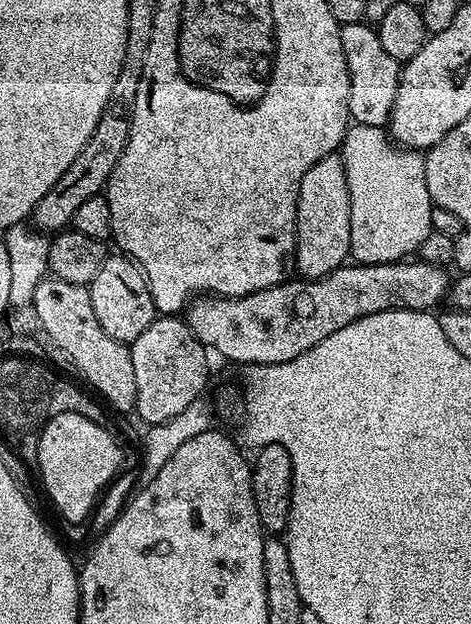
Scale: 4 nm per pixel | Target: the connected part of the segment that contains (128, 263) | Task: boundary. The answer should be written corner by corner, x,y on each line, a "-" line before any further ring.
110,255
102,263
102,271
94,275
92,284
87,286
90,303
94,307
94,315
98,315
98,323
110,339
130,343
150,327
158,314
156,304
150,295
148,281
144,272
131,257
123,255

